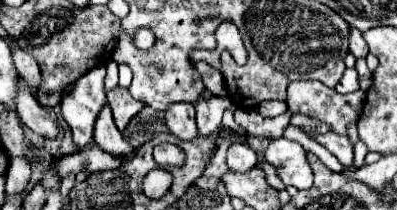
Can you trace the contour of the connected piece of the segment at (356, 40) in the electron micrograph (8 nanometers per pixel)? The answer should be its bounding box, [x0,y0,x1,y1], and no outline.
[349,29,367,59]

